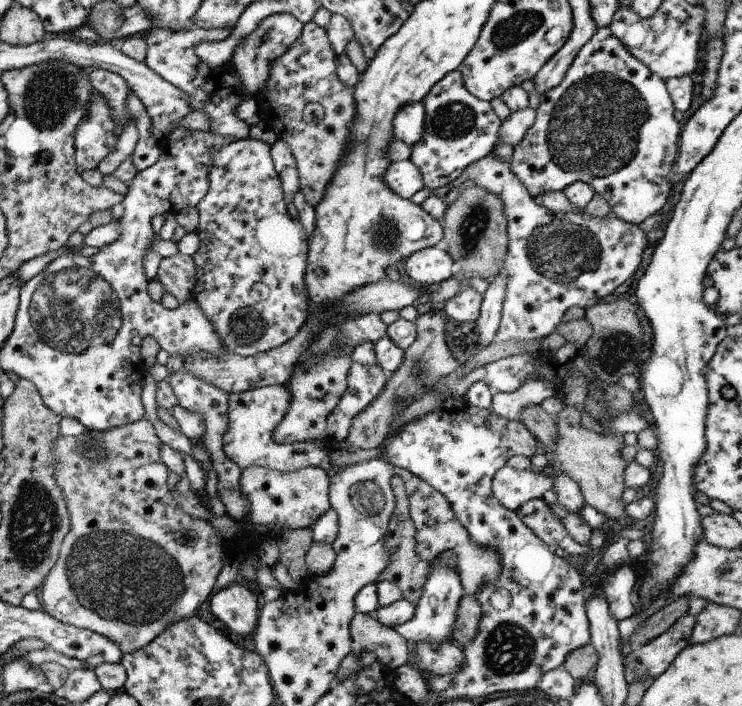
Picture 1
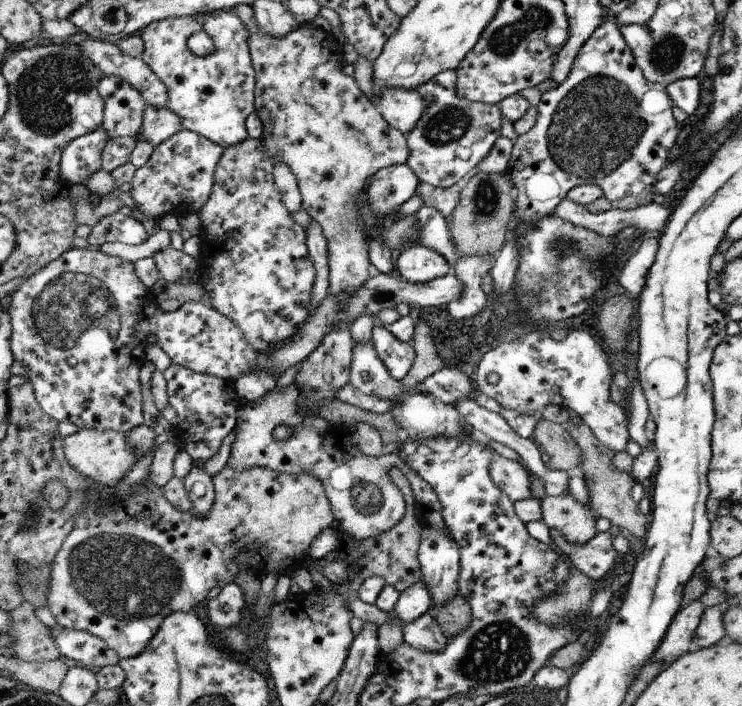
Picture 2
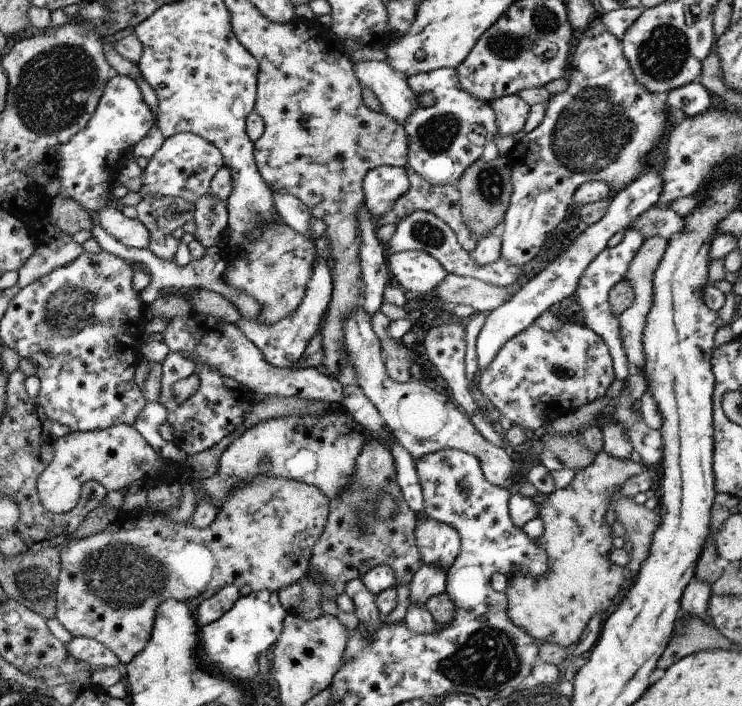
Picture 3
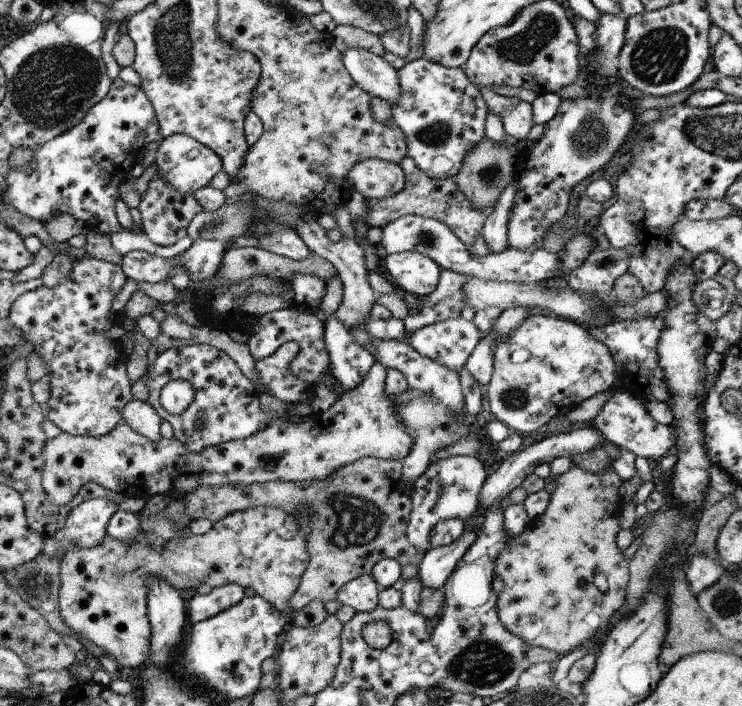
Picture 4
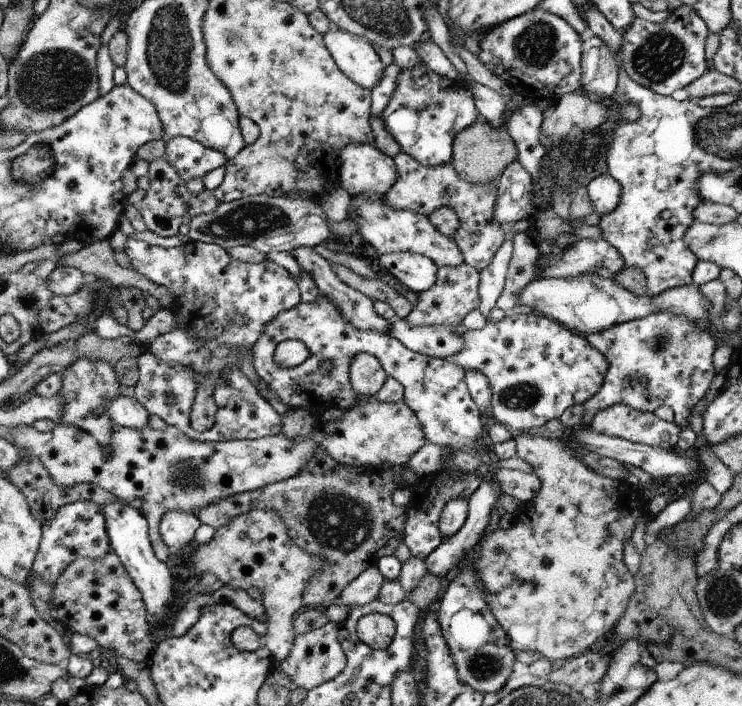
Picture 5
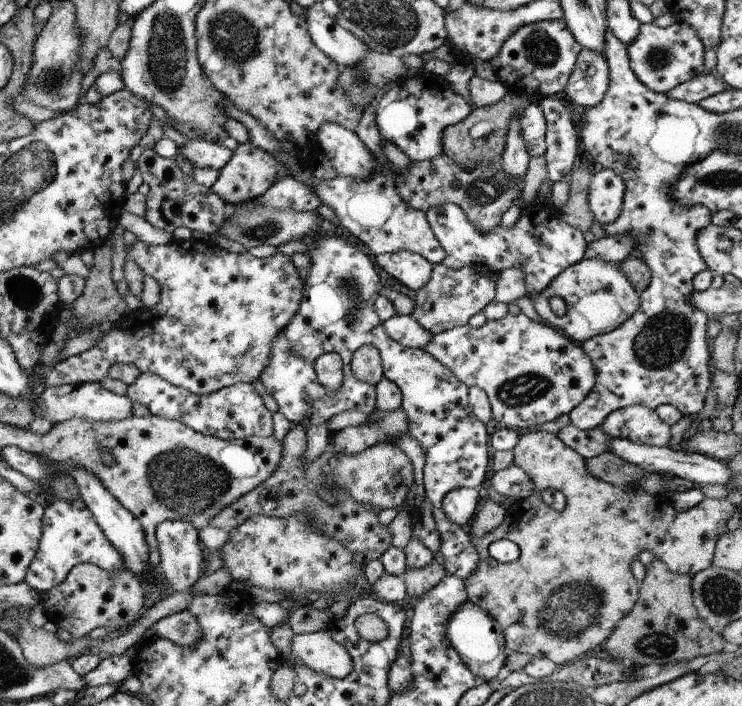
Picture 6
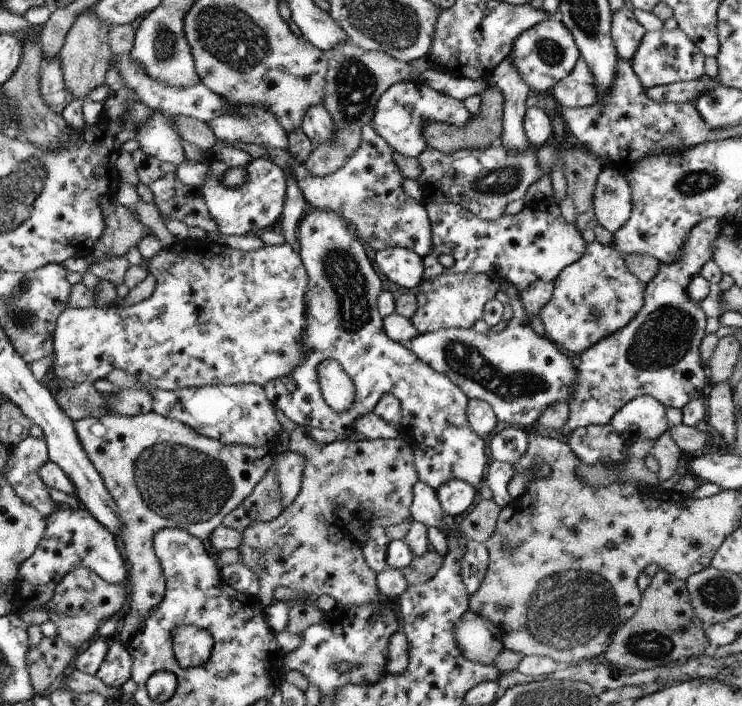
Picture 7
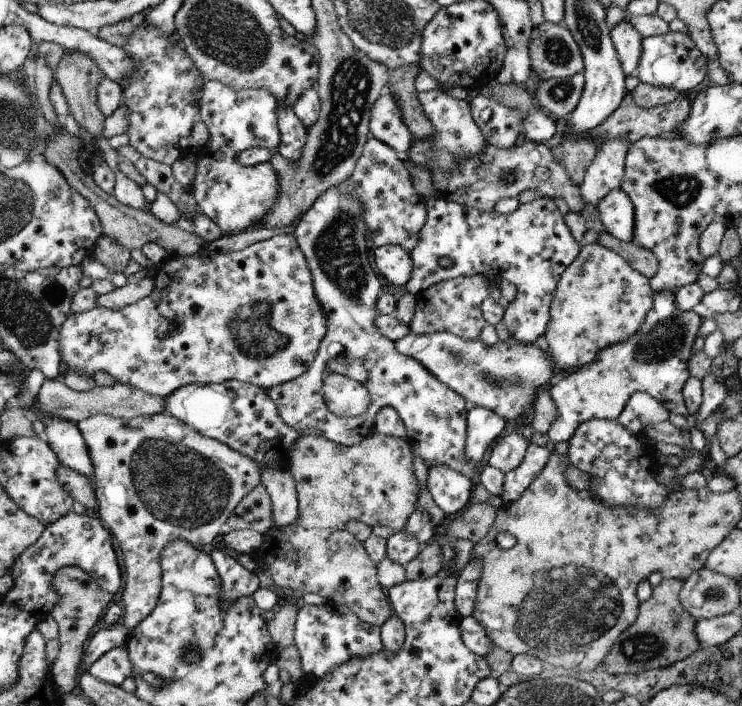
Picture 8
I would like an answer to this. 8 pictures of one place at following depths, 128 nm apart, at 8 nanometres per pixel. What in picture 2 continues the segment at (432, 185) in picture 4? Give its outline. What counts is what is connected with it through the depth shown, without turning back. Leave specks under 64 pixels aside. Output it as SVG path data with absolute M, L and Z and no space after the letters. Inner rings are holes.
M460 181L451 187L441 189L428 183L420 182L416 193L422 196L424 205L434 207L439 213L442 213L442 216L450 224L451 214L458 204L463 184L464 182Z

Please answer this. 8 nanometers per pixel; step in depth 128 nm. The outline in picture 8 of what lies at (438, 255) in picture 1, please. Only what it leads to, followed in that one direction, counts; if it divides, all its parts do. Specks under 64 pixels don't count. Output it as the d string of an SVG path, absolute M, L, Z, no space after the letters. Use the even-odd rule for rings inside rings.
M385 245L374 250L374 262L380 276L396 286L405 286L412 275L412 258L398 245Z

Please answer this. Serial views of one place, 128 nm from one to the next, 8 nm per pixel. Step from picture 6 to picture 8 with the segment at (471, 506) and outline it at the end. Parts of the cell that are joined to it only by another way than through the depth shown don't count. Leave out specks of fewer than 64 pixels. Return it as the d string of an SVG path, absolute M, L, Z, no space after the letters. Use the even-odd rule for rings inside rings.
M430 464L427 469L426 490L434 504L448 517L464 511L473 497L476 481L444 464Z

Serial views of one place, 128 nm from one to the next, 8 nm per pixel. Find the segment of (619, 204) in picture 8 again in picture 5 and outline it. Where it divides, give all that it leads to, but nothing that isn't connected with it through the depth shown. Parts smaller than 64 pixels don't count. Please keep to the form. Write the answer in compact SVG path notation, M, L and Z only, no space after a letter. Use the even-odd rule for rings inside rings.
M609 173L594 178L587 185L587 193L596 212L612 212L621 200L621 186Z

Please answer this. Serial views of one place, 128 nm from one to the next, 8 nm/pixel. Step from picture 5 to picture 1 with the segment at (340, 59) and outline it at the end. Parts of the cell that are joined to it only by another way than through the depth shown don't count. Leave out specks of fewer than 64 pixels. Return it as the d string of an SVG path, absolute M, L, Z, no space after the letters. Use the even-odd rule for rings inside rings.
M421 102L402 107L393 120L394 138L412 148L419 140L422 140L425 131L424 117L425 110Z

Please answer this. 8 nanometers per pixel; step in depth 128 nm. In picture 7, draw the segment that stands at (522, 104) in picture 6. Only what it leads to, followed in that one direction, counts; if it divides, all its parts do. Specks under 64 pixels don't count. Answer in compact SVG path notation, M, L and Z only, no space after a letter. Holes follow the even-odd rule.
M488 84L486 90L479 97L481 98L480 114L472 116L470 122L464 124L464 128L456 128L452 124L428 122L426 120L426 124L422 128L422 134L424 134L424 142L427 146L444 152L444 154L452 154L452 152L458 152L462 148L470 148L470 150L472 148L488 148L488 146L498 143L503 133L502 116L504 103L506 102L504 94L496 86Z

